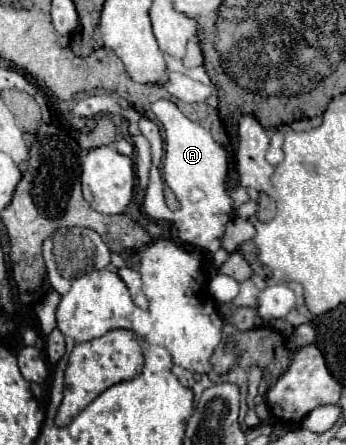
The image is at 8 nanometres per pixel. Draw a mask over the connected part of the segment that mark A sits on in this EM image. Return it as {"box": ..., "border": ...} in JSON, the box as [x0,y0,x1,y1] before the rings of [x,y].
{"box":[138,99,234,253],"border":[[[158,99],[150,105],[150,109],[164,127],[166,155],[162,162],[162,175],[166,184],[164,185],[164,181],[160,177],[160,169],[158,169],[160,159],[162,159],[162,137],[160,137],[158,125],[154,121],[150,121],[148,117],[140,117],[140,121],[138,121],[140,131],[152,145],[152,169],[150,169],[150,181],[148,181],[146,199],[144,199],[144,211],[152,219],[172,221],[178,229],[180,241],[184,241],[192,247],[198,247],[202,251],[214,253],[216,249],[222,247],[226,223],[234,215],[232,199],[226,193],[227,151],[214,141],[210,131],[206,131],[200,123],[190,121],[176,107],[176,103],[172,103],[168,99]]]}

